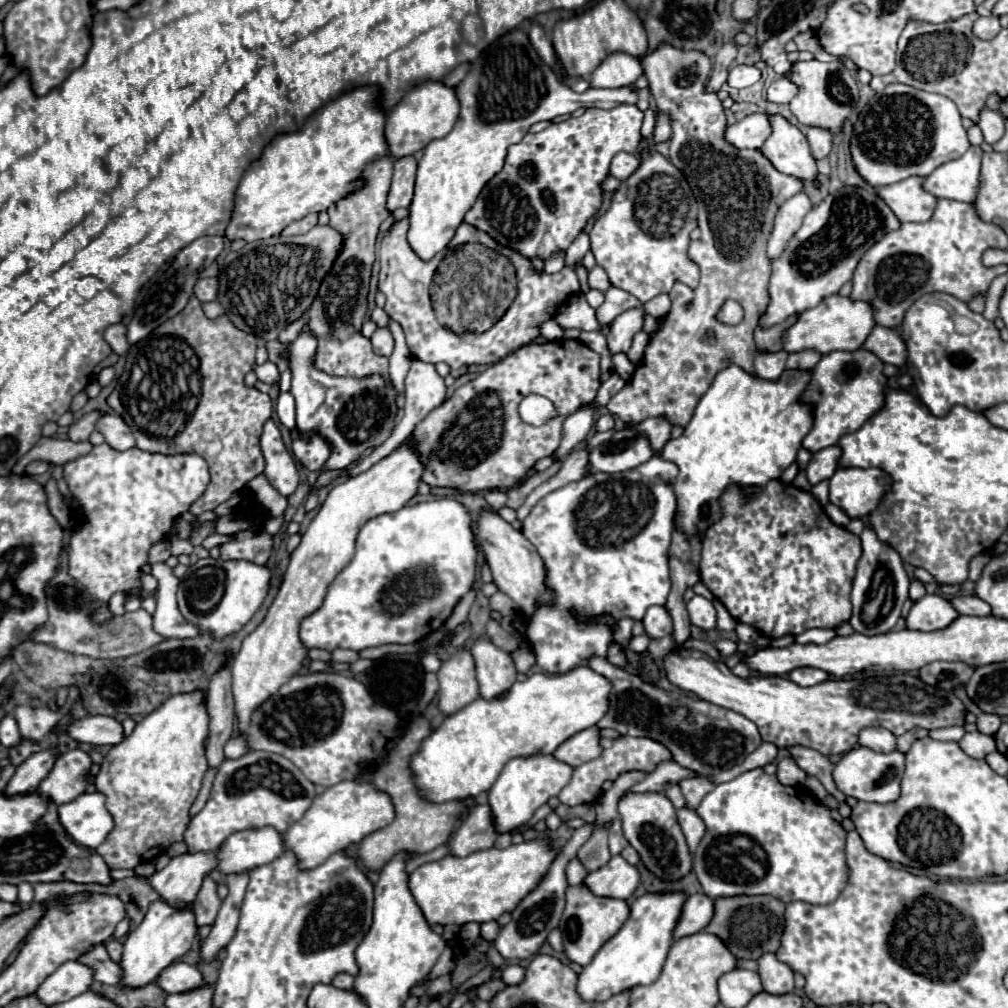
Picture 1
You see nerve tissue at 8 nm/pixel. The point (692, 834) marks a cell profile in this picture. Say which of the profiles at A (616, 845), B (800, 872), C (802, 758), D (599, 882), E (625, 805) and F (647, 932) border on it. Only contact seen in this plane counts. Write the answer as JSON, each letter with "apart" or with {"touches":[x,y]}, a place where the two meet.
{"A":"apart","B":{"touches":[705,829]},"C":"apart","D":"apart","E":{"touches":[682,832]},"F":"apart"}

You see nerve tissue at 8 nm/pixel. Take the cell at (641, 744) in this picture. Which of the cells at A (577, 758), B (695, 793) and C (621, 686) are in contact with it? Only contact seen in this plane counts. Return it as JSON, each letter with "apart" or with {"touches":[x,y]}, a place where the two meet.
{"A":{"touches":[588,760]},"B":"apart","C":{"touches":[653,740]}}

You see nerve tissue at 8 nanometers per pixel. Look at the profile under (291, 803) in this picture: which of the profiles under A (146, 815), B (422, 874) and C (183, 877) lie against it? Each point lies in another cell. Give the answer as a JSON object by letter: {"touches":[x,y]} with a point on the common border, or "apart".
{"A":{"touches":[186,828]},"B":"apart","C":{"touches":[201,851]}}

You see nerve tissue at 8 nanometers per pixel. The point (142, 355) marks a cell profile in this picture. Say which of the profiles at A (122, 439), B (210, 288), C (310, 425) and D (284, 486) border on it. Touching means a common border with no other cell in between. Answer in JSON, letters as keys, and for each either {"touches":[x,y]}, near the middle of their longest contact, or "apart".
{"A":{"touches":[128,426]},"B":{"touches":[197,298]},"C":"apart","D":{"touches":[259,445]}}

